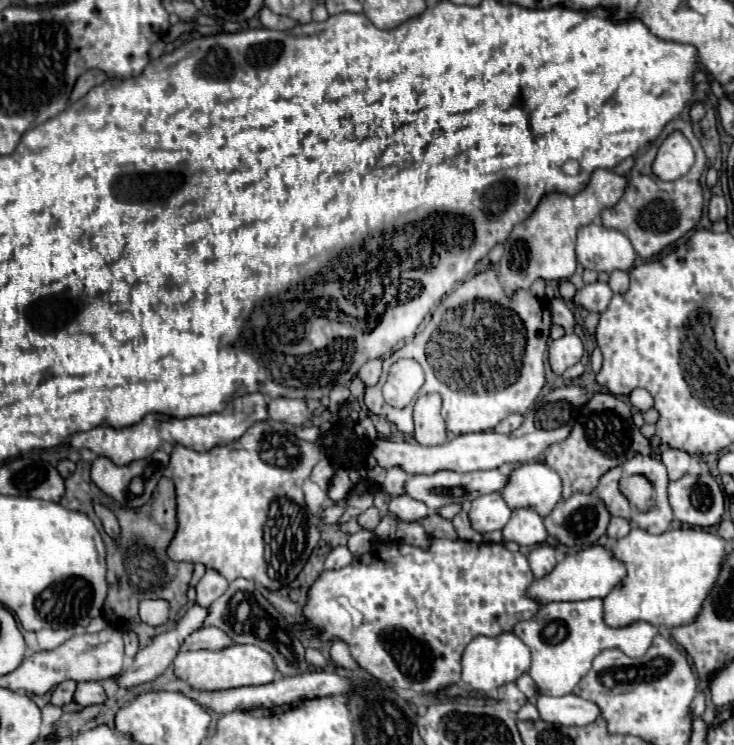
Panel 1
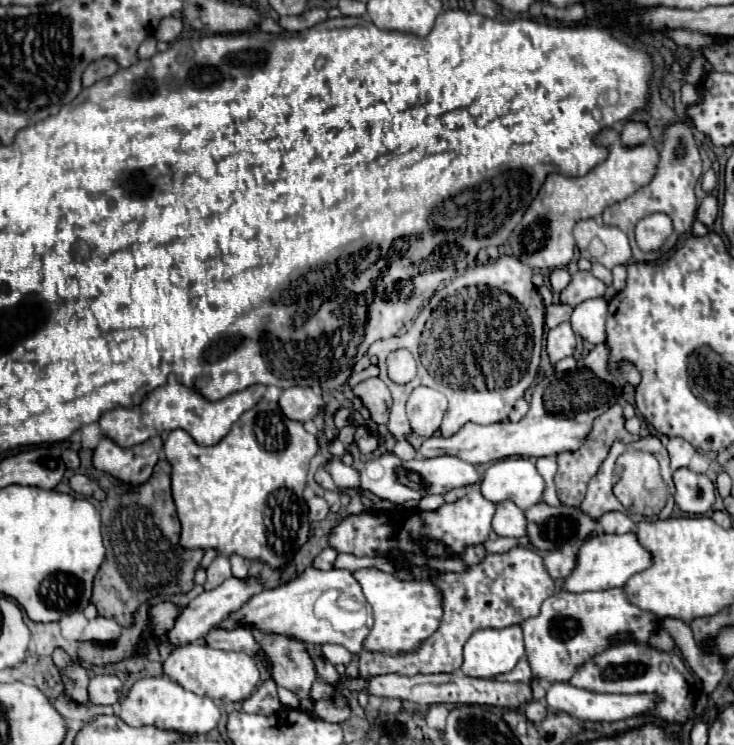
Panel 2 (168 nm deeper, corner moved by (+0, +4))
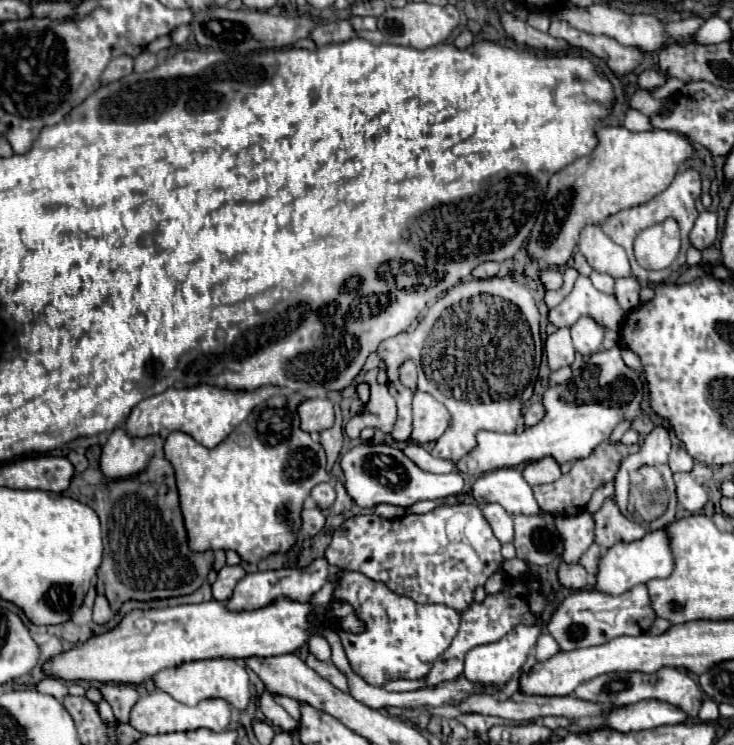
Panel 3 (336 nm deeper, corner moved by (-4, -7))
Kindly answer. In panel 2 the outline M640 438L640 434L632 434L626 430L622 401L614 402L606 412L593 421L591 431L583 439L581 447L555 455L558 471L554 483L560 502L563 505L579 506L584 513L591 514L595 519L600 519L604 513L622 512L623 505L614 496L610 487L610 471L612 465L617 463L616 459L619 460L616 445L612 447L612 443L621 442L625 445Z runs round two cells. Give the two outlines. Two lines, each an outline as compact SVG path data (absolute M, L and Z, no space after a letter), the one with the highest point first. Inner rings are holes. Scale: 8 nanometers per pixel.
M622 401L614 402L606 412L600 414L593 421L591 431L583 439L581 447L555 455L558 471L556 471L554 483L556 484L556 493L558 493L560 502L563 505L580 506L587 493L589 479L597 473L601 463L606 460L606 456L608 456L608 452L612 448L612 443L621 442L625 445L638 441L640 438L640 434L632 434L626 430Z
M614 445L610 448L606 460L601 463L597 473L589 479L587 493L580 503L580 509L584 513L591 514L591 517L595 519L600 519L604 513L622 512L623 505L614 496L613 489L610 487L610 471L612 471L612 465L617 463L616 459L619 460L616 445Z

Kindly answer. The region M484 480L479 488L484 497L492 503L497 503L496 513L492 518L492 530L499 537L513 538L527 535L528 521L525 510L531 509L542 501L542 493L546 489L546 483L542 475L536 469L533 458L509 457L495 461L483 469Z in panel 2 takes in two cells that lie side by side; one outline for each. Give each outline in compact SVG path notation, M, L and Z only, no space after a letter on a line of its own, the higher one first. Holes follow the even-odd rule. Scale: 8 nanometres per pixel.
M509 457L495 461L484 467L483 477L479 488L488 501L501 503L509 500L522 510L540 503L546 489L533 458Z
M509 500L497 503L495 516L492 518L492 530L499 537L524 537L527 535L527 528L525 510L520 509Z

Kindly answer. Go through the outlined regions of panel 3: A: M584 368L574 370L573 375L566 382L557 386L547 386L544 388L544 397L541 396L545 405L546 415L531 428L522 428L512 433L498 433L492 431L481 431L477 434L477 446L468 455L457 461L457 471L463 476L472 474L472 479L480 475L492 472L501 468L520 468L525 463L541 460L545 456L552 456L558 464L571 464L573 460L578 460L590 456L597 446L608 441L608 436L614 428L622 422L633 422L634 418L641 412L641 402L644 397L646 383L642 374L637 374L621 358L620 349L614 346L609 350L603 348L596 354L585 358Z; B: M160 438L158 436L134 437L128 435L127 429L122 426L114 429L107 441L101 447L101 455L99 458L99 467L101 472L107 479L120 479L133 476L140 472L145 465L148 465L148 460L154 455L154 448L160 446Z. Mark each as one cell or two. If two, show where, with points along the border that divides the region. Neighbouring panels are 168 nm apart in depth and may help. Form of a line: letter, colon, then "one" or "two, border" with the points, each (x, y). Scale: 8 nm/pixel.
A: one
B: one

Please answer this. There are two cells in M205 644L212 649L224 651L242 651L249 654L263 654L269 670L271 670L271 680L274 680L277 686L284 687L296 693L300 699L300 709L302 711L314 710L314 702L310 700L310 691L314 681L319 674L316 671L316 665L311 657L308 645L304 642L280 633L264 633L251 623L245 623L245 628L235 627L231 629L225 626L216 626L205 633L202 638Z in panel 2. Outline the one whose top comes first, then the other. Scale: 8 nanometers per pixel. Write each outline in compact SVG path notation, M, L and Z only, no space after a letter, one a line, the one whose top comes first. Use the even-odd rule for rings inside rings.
M245 623L245 628L250 631L251 635L254 636L254 640L257 641L257 645L260 645L260 648L262 648L262 654L272 673L271 680L274 680L277 686L284 687L296 693L300 699L299 708L302 711L312 712L314 710L314 702L309 699L310 691L319 674L316 671L316 665L314 665L315 662L312 660L308 645L289 635L264 633L263 630L258 629L258 627L255 627L251 623Z
M216 626L205 633L202 641L212 649L242 651L255 655L262 653L262 648L257 645L254 636L243 627L231 629L230 627Z

